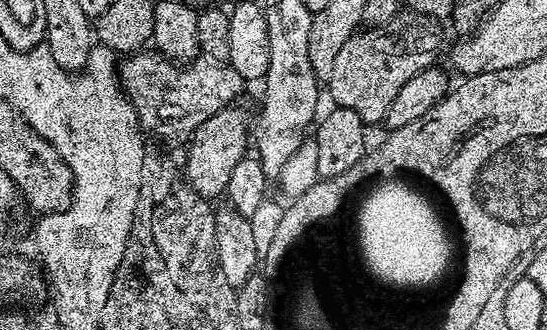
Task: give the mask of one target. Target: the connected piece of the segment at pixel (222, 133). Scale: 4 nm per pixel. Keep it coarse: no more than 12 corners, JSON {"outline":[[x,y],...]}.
{"outline":[[239,105],[213,113],[187,147],[185,179],[204,199],[226,192],[248,154]]}

